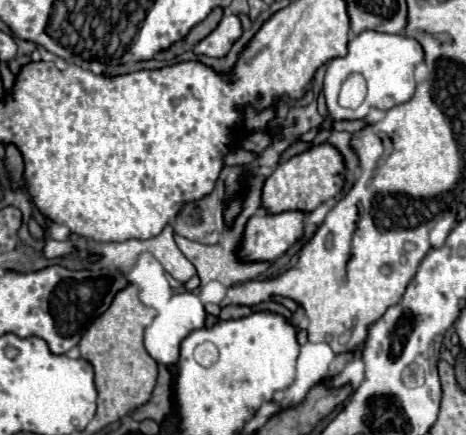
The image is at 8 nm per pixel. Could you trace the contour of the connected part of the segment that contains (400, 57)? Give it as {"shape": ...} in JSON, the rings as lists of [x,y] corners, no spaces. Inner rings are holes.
{"shape":[[[362,31],[362,35],[356,35],[348,43],[348,53],[344,57],[336,57],[328,63],[326,77],[324,77],[324,95],[326,95],[326,105],[328,105],[328,117],[324,119],[324,127],[330,127],[336,121],[354,121],[354,119],[364,119],[370,109],[390,109],[394,105],[406,103],[412,99],[416,91],[416,81],[414,81],[414,69],[418,63],[424,61],[424,51],[422,45],[416,39],[410,39],[406,35],[390,35],[390,33],[378,33],[378,31]],[[360,73],[366,83],[368,83],[368,95],[364,103],[358,109],[346,109],[338,103],[338,93],[346,77]]]}

